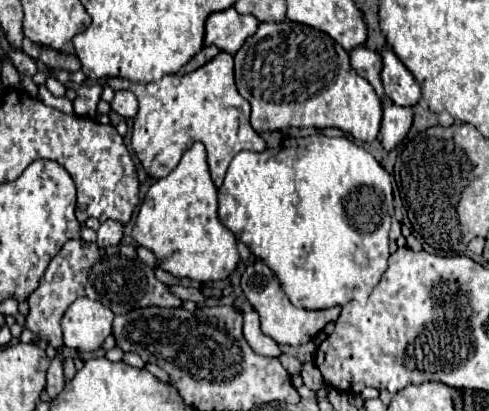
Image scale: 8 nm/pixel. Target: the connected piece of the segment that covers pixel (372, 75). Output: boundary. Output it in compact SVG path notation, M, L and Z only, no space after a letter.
M358 46L358 48L354 48L354 50L350 52L350 56L352 56L352 60L350 60L352 68L354 68L362 78L366 78L366 80L374 86L378 98L380 98L384 104L390 102L388 96L384 96L384 86L382 86L382 80L380 80L380 68L382 68L380 54L368 50L366 46Z

